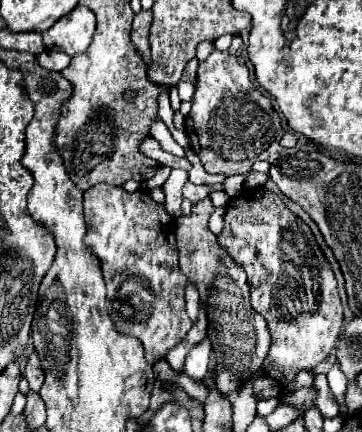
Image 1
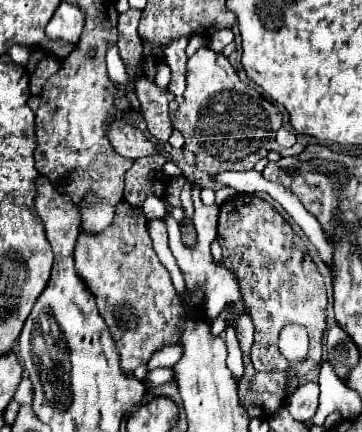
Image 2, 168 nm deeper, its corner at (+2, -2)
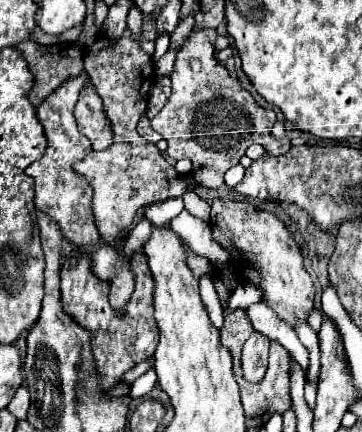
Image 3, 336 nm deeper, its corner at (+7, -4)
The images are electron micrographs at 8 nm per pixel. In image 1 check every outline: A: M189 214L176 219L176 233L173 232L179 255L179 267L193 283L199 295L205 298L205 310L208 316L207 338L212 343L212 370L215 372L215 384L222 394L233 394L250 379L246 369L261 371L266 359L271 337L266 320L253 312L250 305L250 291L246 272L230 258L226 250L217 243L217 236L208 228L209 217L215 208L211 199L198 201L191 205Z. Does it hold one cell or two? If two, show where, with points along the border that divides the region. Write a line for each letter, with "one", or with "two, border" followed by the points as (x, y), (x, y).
A: one

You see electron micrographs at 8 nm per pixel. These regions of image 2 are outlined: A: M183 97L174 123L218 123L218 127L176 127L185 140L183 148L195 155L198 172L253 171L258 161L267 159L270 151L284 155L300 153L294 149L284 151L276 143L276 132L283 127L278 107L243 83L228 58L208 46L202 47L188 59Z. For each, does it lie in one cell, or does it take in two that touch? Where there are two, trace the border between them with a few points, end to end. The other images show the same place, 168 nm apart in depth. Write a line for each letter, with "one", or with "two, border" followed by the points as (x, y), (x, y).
A: one

